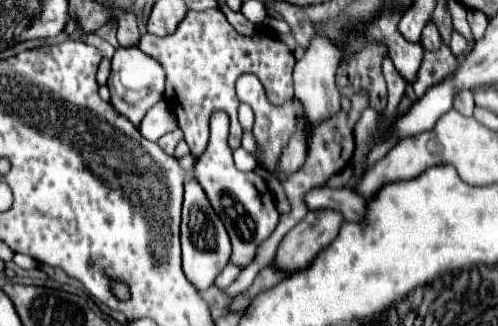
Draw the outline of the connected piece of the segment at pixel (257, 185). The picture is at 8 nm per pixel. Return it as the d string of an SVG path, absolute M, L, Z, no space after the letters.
M213 112L211 138L205 152L195 160L193 174L227 228L227 234L233 244L231 262L245 268L253 260L257 244L269 238L275 226L279 224L279 212L275 208L271 192L267 190L267 184L251 172L241 172L235 168L227 136L229 136L229 116L225 112Z

